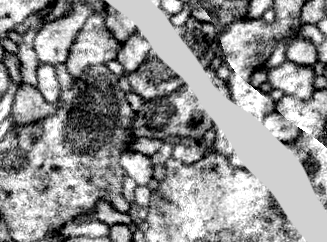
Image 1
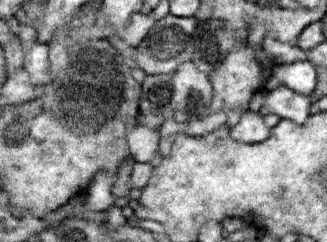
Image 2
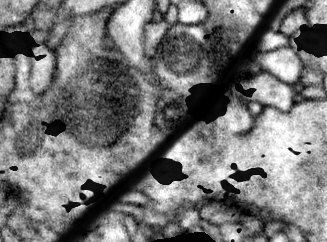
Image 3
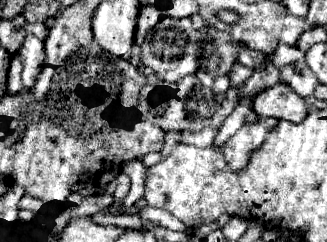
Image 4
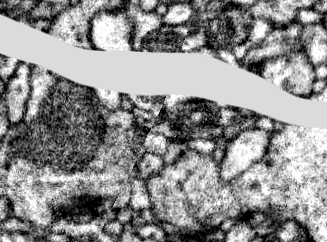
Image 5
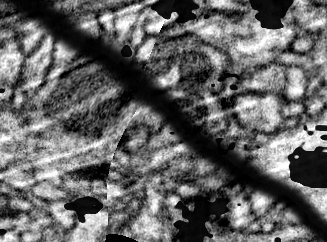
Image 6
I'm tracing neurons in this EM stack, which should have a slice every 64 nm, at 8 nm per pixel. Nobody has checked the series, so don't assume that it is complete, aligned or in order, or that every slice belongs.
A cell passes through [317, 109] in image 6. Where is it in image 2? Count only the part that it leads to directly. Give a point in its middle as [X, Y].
[326, 79]

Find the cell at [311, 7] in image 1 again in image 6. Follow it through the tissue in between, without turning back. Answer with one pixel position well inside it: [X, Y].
[303, 42]

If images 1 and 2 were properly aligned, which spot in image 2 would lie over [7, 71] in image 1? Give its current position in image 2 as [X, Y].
[1, 52]

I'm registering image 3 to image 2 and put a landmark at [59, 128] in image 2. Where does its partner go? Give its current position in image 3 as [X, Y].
[72, 139]

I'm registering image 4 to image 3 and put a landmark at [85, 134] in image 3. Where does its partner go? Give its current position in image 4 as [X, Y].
[72, 123]

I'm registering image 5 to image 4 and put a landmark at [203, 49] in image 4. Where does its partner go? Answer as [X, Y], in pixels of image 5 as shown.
[214, 20]

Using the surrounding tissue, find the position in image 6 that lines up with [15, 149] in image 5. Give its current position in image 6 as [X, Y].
[34, 115]

